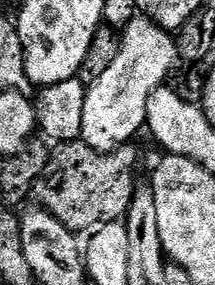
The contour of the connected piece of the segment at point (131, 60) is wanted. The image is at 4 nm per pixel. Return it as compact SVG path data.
M137 16L127 25L127 29L122 31L117 60L113 60L113 65L101 75L101 80L87 87L82 141L86 142L89 148L114 152L117 147L128 145L132 141L131 137L139 129L142 131L146 127L146 101L154 95L156 89L168 81L177 61L175 42L171 38L174 37L168 31L162 30L146 16Z

